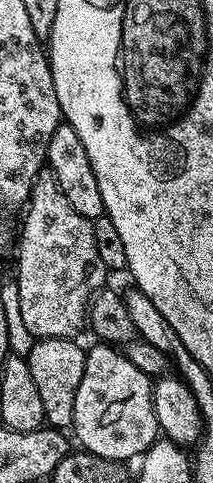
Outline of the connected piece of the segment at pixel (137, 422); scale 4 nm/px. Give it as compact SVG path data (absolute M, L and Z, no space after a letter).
M94 344L86 350L84 376L76 391L72 434L87 454L120 463L125 463L126 458L137 459L153 442L159 441L152 378L128 360L119 347Z

